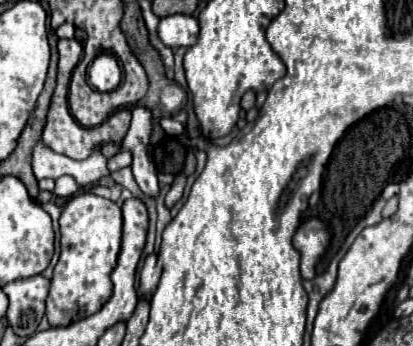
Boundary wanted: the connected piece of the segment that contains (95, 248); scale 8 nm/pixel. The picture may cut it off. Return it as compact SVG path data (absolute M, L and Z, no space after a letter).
M91 192L77 194L69 200L59 216L61 256L53 270L47 298L47 320L51 328L69 326L101 310L113 292L111 272L117 266L121 250L121 208Z

